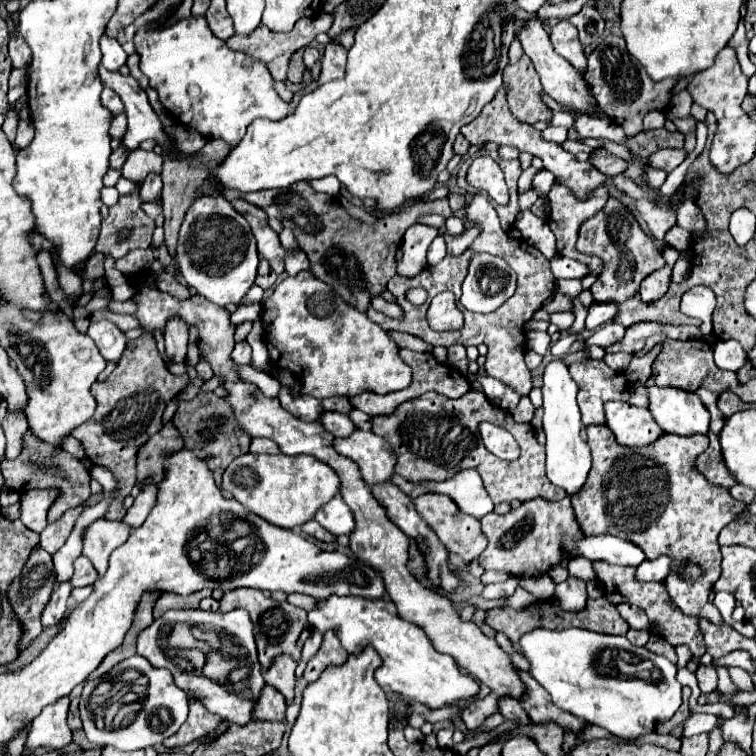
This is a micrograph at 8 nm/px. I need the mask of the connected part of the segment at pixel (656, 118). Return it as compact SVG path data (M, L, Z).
M648 112L648 114L646 114L646 120L644 120L646 130L656 130L656 128L662 128L662 126L664 126L664 122L666 122L664 112Z

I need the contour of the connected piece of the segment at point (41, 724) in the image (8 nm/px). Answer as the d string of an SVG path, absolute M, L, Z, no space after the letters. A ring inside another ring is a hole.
M60 698L56 704L44 708L32 720L26 750L36 750L40 746L48 746L54 750L66 748L72 742L72 732L66 724L66 716L68 716L68 698Z

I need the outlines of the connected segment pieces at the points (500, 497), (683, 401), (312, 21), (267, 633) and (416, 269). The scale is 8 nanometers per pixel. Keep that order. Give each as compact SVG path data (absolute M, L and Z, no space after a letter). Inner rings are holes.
M470 390L458 400L446 400L436 392L428 392L418 400L398 406L398 410L390 416L372 418L372 432L390 442L394 454L398 456L398 474L412 484L442 482L464 468L474 468L480 472L486 492L490 494L494 504L512 500L524 502L530 498L562 500L566 496L558 486L550 484L550 480L546 478L544 446L536 442L532 426L514 422L510 412L504 412L500 406L492 404L484 394L476 390ZM482 420L488 420L508 430L516 438L522 452L518 460L504 462L486 450L478 432L478 424Z
M650 386L648 396L650 412L664 432L678 436L708 434L710 412L696 394L682 392L678 388Z
M318 14L318 16L312 16L312 18L306 18L306 20L298 20L298 24L294 26L292 32L286 32L286 34L278 34L278 32L272 32L268 30L264 24L260 24L252 34L248 36L232 36L226 44L228 48L234 48L234 50L242 50L246 52L248 56L254 56L258 60L262 60L268 68L270 68L270 74L274 80L286 80L288 78L288 64L290 64L290 58L296 50L300 48L306 48L310 44L310 40L316 38L316 34L320 32L326 32L330 28L330 16L328 14Z
M238 588L238 590L224 592L224 596L220 600L220 610L230 612L236 608L248 610L254 620L254 634L256 634L258 658L260 658L262 670L270 668L274 656L280 656L280 654L290 654L296 660L300 658L300 650L302 650L306 638L310 636L310 624L306 620L306 612L302 608L296 608L288 602L274 602L272 598L266 598L264 592L250 590L250 588Z
M414 224L406 230L402 240L404 256L396 268L400 276L412 278L426 268L426 250L436 236L438 236L438 230L424 224Z

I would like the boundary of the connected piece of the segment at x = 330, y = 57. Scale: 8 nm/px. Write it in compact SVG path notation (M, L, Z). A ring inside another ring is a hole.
M330 42L322 56L320 84L336 80L336 78L344 78L344 74L346 74L346 50L338 46L336 42Z

